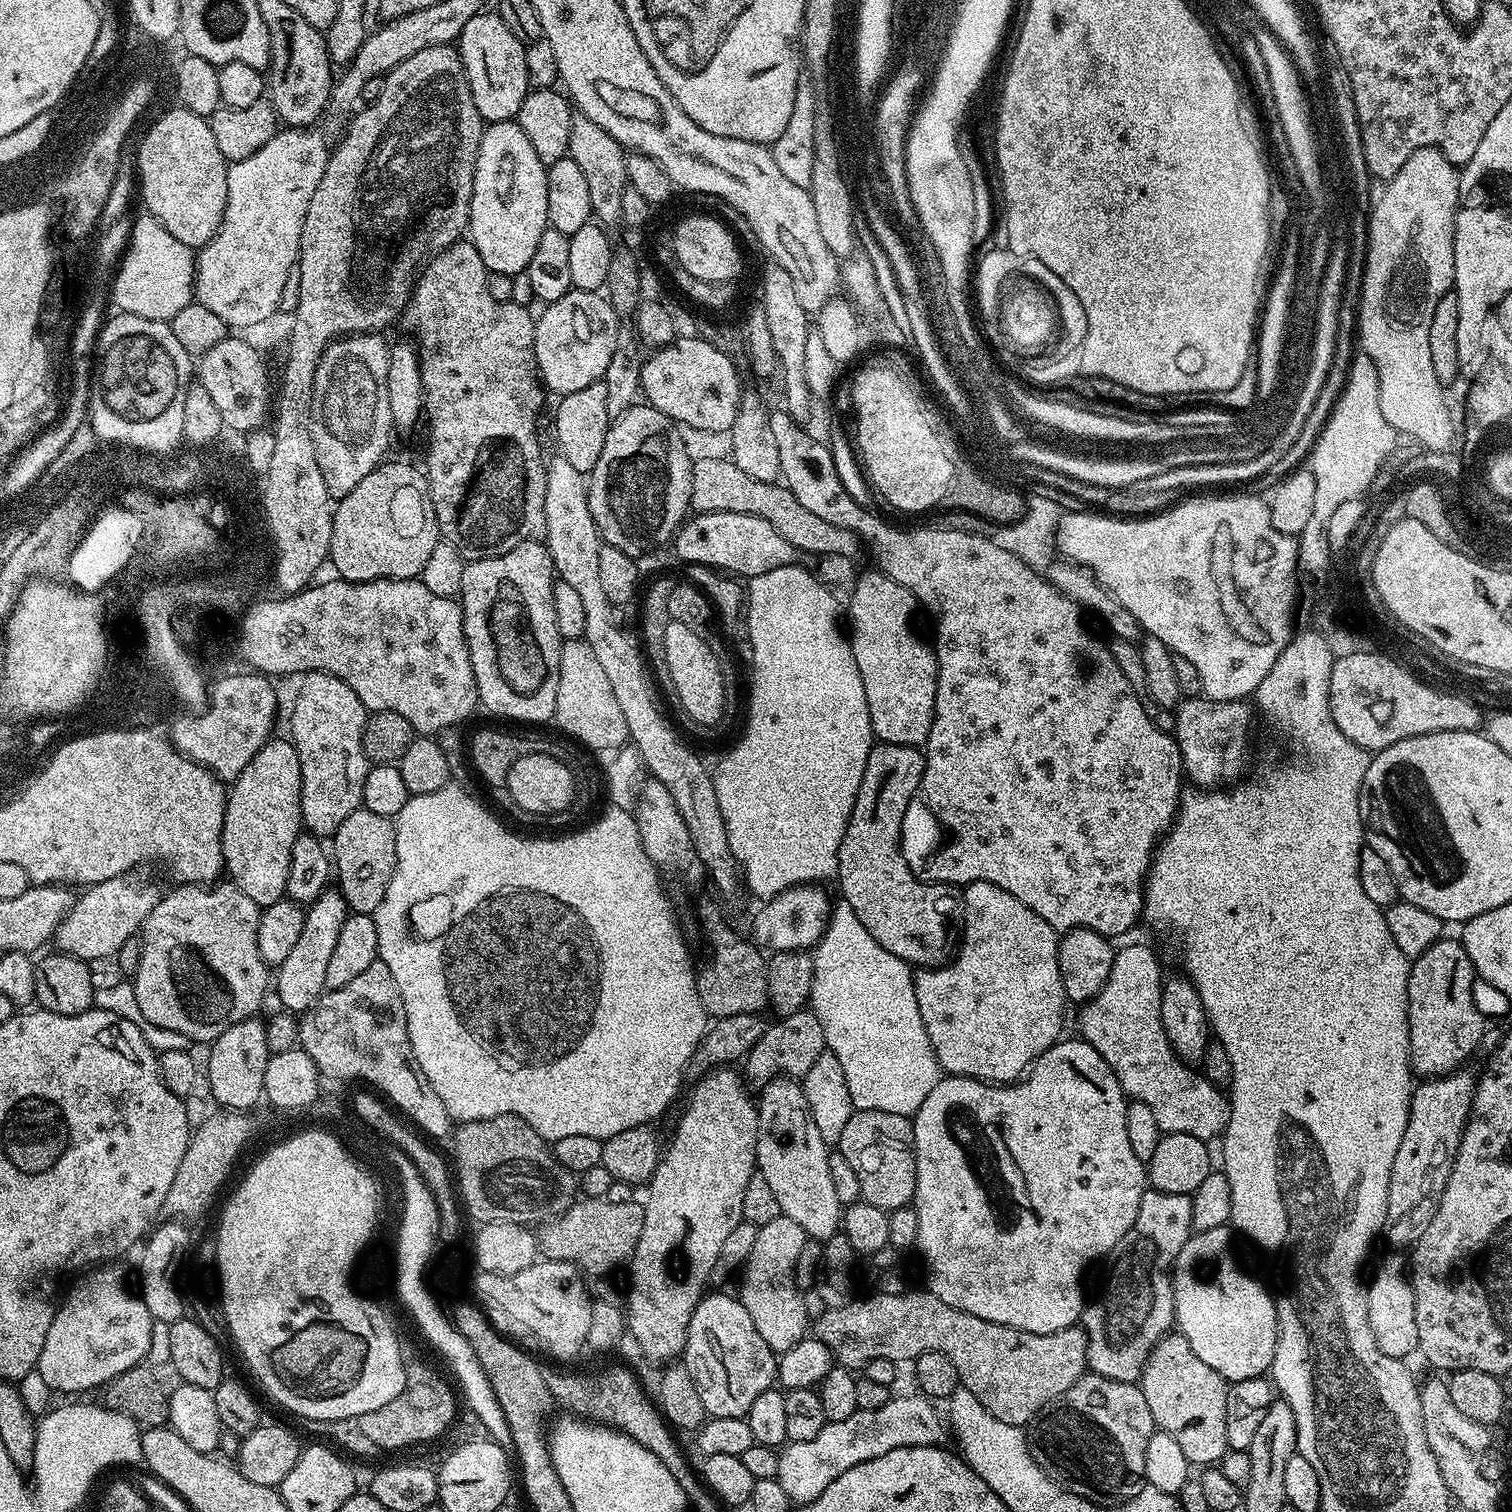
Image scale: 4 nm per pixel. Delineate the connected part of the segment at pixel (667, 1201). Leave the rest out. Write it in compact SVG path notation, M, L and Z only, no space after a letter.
M732 1066L713 1067L693 1083L696 1085L692 1088L692 1097L676 1124L676 1133L669 1144L667 1141L652 1179L646 1185L648 1200L643 1201L642 1234L626 1264L626 1328L641 1344L648 1360L672 1362L683 1353L690 1318L706 1292L704 1283L720 1264L726 1238L730 1238L734 1226L744 1220L742 1198L746 1198L746 1186L756 1172L756 1139L760 1120L757 1101L748 1097L749 1089L741 1073L734 1069Z

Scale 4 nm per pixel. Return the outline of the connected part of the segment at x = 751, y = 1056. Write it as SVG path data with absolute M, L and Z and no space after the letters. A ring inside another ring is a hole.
M810 1010L795 1012L775 1022L769 1023L762 1038L758 1038L758 1042L750 1049L742 1064L743 1079L756 1090L781 1074L789 1078L803 1078L810 1066L814 1066L814 1062L826 1050L822 1022L818 1022L818 1018Z

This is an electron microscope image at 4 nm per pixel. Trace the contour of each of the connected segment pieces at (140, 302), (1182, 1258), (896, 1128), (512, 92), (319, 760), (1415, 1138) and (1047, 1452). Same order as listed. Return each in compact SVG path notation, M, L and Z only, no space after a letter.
M147 214L135 217L132 236L128 240L119 267L115 271L115 279L110 287L111 303L117 304L120 312L138 314L138 318L150 318L151 320L162 320L171 322L174 314L182 310L182 306L193 303L194 289L196 287L196 256L193 249L186 247L170 230L166 230L159 222Z
M1228 1226L1205 1232L1193 1231L1186 1246L1182 1246L1172 1270L1172 1293L1176 1307L1174 1324L1179 1335L1187 1338L1190 1350L1194 1350L1194 1354L1198 1354L1210 1370L1218 1370L1221 1378L1229 1382L1264 1376L1271 1369L1277 1322L1275 1299L1271 1295L1268 1297L1267 1290L1236 1265L1232 1257L1232 1236L1233 1229Z
M878 1110L853 1111L838 1141L838 1151L858 1178L863 1203L878 1206L883 1212L906 1208L916 1195L916 1151L909 1117Z
M481 10L474 18L470 18L470 22L466 22L466 26L462 26L458 51L480 117L485 122L515 120L530 91L524 53L526 45L510 34L506 22L502 22L495 11L488 11Z
M305 672L299 677L300 689L292 700L292 745L298 750L298 762L302 770L300 787L300 819L303 827L312 835L331 838L346 822L350 814L364 802L364 783L370 767L367 754L364 753L364 724L369 713L363 702L337 676L329 672Z
M1453 1070L1435 1078L1424 1078L1413 1087L1406 1134L1402 1134L1394 1166L1390 1170L1388 1213L1382 1236L1392 1246L1415 1245L1420 1236L1426 1234L1426 1226L1430 1226L1438 1210L1476 1093L1477 1077L1464 1071L1468 1070Z
M1089 1371L1080 1376L1066 1394L1050 1402L1036 1415L1036 1419L1027 1425L1026 1435L1034 1462L1038 1462L1051 1480L1095 1504L1109 1505L1126 1502L1143 1490L1146 1483L1146 1446L1155 1431L1156 1423L1150 1414L1150 1406L1146 1406L1146 1394L1139 1383L1118 1382Z

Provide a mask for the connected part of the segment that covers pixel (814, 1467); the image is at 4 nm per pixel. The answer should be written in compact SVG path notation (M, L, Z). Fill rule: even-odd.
M923 1394L916 1396L893 1395L877 1408L862 1408L842 1422L829 1420L824 1429L810 1442L791 1442L780 1452L776 1481L797 1505L809 1504L834 1478L846 1474L854 1466L870 1458L878 1458L895 1448L943 1445L946 1420L936 1413L937 1405Z

